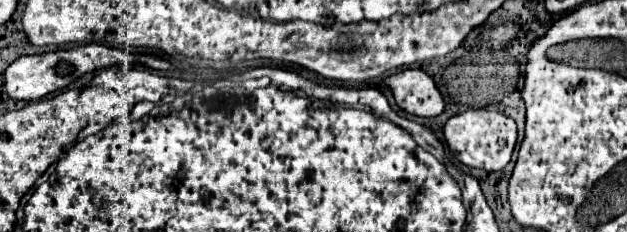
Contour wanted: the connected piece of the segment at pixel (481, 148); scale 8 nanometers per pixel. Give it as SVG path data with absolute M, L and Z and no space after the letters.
M469 109L465 113L459 113L447 119L443 127L443 135L449 151L459 163L467 167L485 169L485 171L499 171L511 161L511 155L517 143L517 125L511 117L505 117L497 111Z

